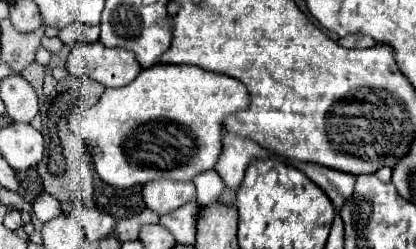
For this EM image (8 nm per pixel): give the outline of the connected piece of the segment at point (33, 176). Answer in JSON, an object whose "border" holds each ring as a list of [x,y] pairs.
{"border":[[[32,168],[28,172],[16,172],[16,178],[20,180],[20,196],[26,202],[32,202],[40,192],[44,192],[36,168]]]}

